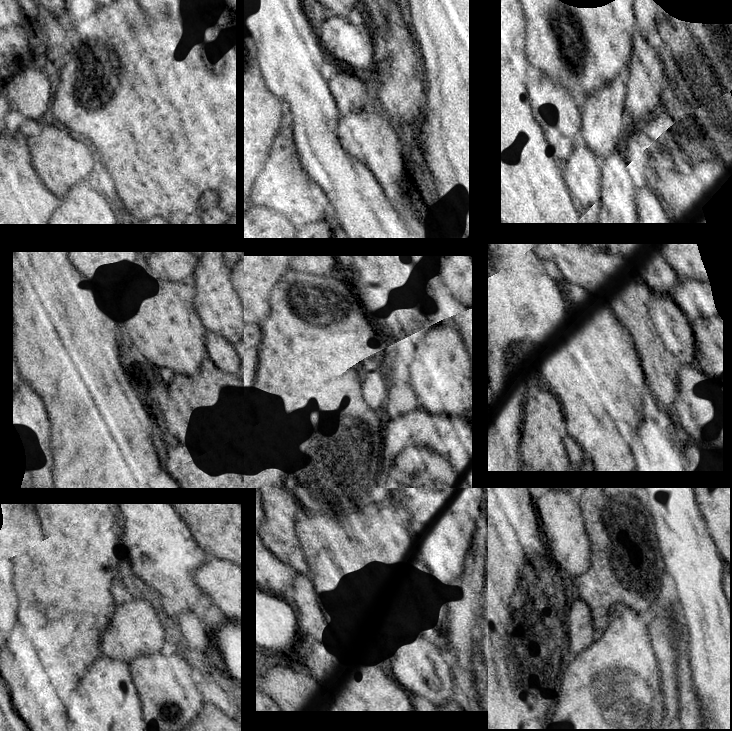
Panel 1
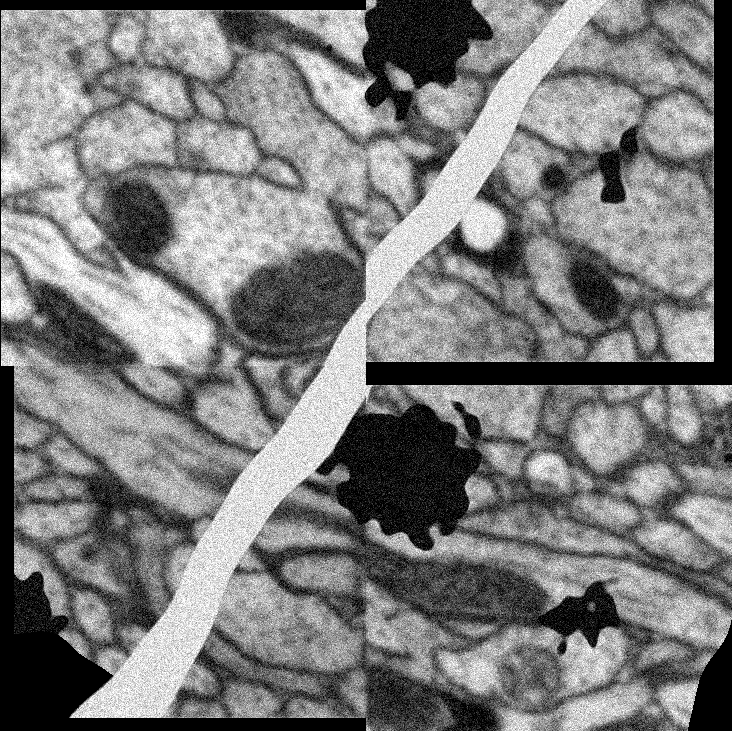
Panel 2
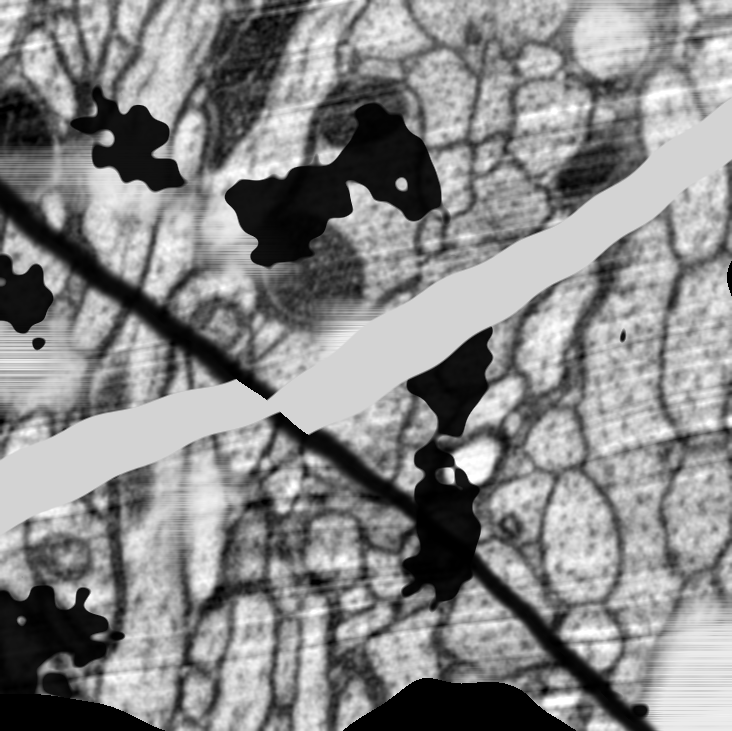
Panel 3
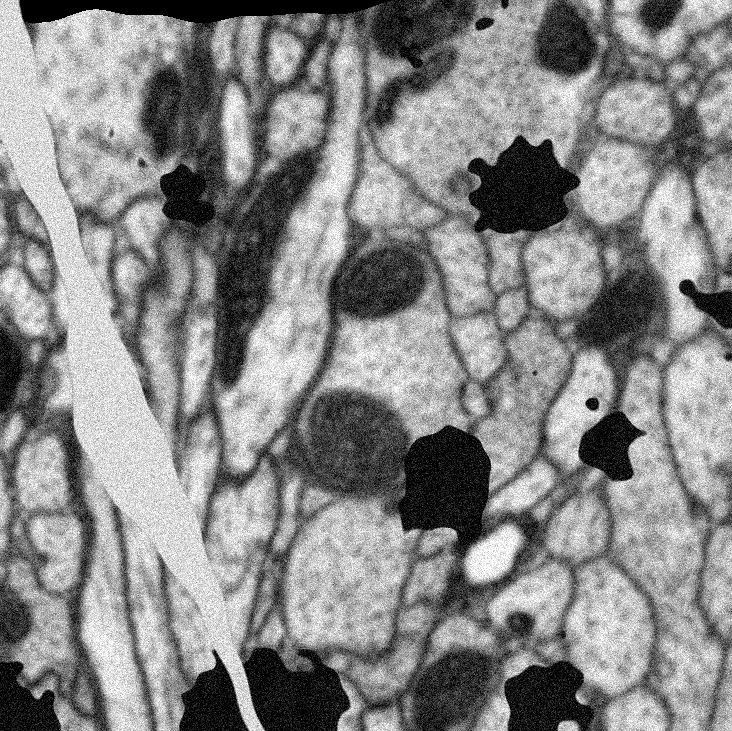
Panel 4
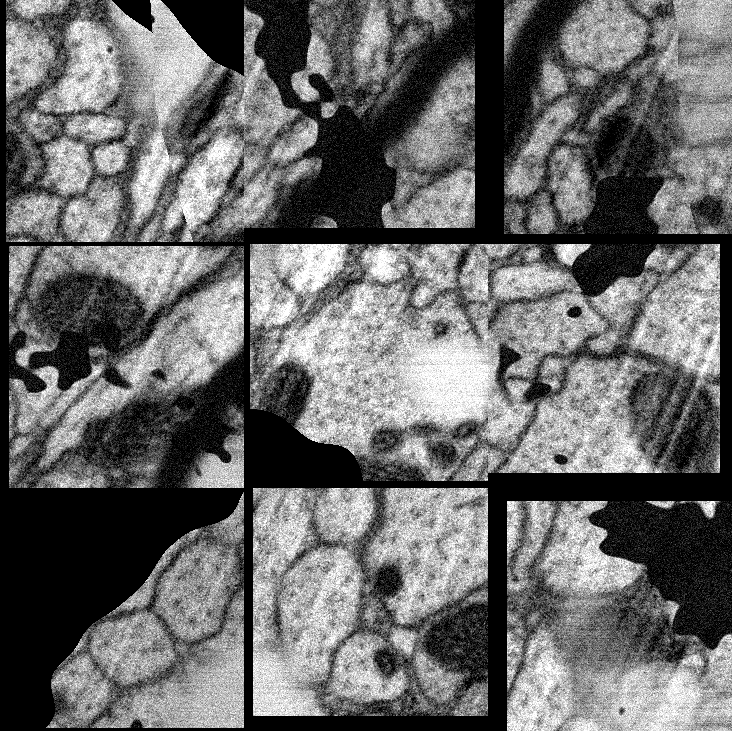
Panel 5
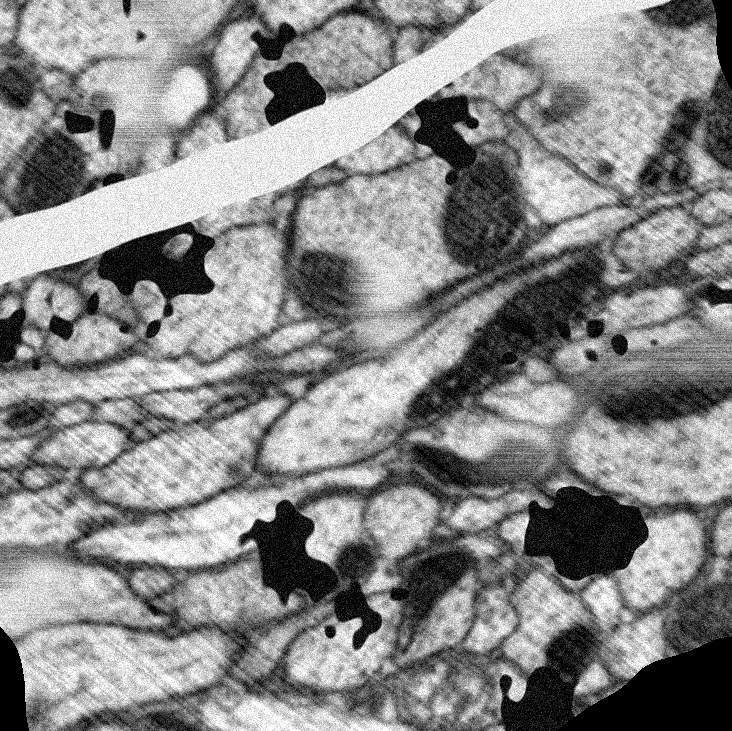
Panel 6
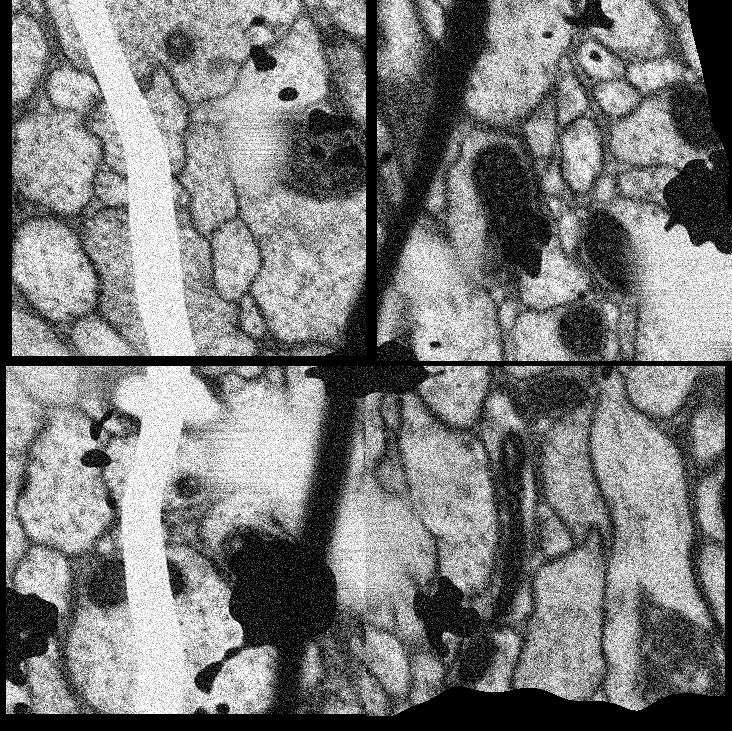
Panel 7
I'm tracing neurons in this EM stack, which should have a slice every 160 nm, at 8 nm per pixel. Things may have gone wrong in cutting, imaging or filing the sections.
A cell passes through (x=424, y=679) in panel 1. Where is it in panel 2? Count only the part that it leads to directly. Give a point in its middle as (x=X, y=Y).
(x=546, y=473)

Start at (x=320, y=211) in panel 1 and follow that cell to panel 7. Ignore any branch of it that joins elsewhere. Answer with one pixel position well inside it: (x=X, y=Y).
(x=282, y=79)

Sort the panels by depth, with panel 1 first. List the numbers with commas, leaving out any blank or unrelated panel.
1, 2, 3, 4, 5, 6, 7

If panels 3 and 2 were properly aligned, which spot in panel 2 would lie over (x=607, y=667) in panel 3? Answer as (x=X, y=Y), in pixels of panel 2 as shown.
(x=697, y=97)

